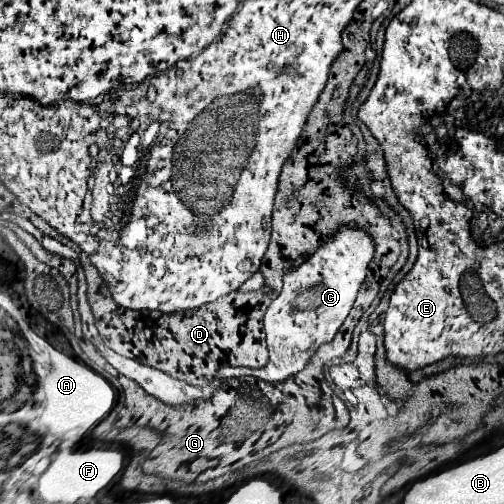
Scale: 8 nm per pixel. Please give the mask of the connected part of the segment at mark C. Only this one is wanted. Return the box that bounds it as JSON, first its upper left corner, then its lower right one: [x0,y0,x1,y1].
[249,225,375,381]

